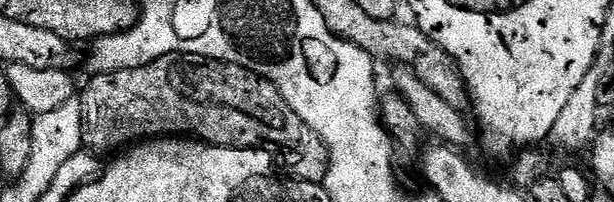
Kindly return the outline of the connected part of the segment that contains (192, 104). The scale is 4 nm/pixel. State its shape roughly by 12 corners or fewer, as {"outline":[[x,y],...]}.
{"outline":[[195,54],[95,74],[82,145],[261,148],[299,182],[330,154],[277,88]]}

